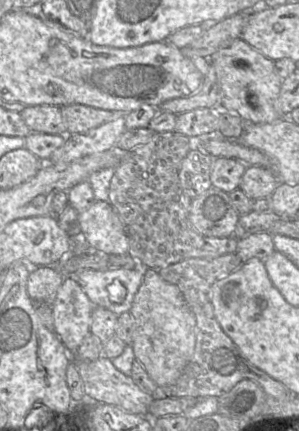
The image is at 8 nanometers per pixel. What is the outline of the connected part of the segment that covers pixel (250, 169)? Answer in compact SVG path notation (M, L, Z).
M248 166L241 178L239 189L252 200L268 198L280 184L275 173L262 166Z

